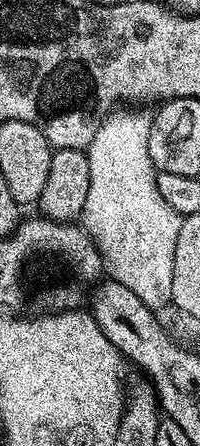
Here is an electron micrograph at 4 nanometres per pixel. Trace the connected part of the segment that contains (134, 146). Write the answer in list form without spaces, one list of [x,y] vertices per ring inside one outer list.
[[[117,109],[103,121],[87,149],[91,186],[79,223],[93,238],[108,278],[127,285],[143,305],[162,309],[172,302],[175,245],[183,217],[163,201],[157,188],[158,170],[149,152],[152,124],[153,115],[145,109]]]

